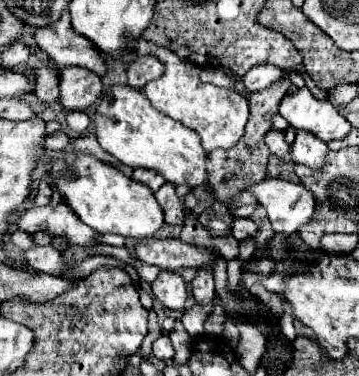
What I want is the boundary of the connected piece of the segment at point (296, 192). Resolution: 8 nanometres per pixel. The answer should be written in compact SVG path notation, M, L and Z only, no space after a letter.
M264 180L246 188L266 208L272 228L282 234L298 232L300 226L308 224L318 208L318 200L302 184L286 180Z

